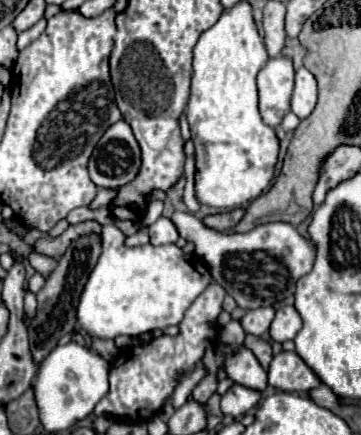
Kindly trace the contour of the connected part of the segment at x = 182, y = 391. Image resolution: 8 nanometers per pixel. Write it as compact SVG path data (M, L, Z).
M196 364L196 366L194 366L194 370L190 372L190 376L182 378L182 382L176 386L174 396L172 396L172 406L174 406L174 408L180 408L180 406L190 398L192 388L200 382L200 378L202 378L204 374L206 374L204 366L202 366L202 364Z

